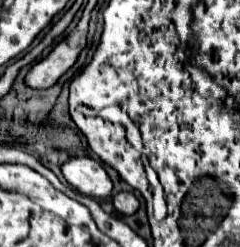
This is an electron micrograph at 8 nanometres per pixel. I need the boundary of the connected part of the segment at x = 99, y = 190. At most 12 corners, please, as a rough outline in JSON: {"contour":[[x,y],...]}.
{"contour":[[90,157],[68,159],[64,179],[88,197],[108,197],[112,181]]}

